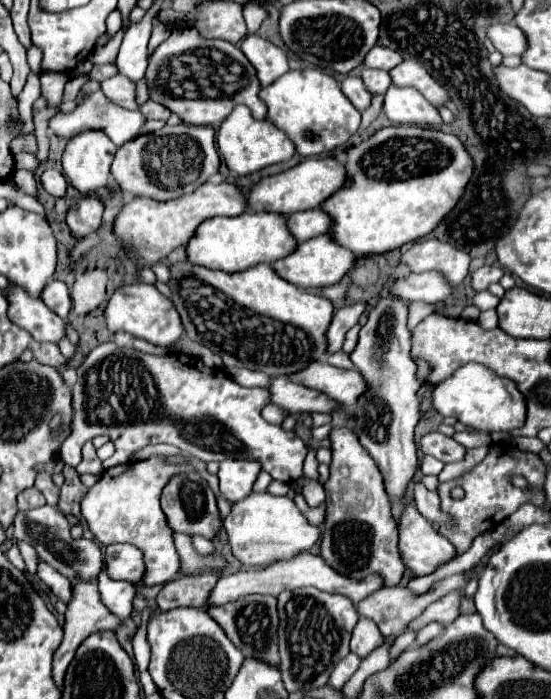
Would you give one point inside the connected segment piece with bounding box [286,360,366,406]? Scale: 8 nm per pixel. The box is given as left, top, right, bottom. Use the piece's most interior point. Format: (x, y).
(345, 386)

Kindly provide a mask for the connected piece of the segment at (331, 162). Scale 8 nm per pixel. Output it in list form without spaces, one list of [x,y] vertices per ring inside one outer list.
[[[306,158],[298,166],[280,172],[276,176],[268,176],[260,180],[248,192],[248,210],[250,212],[274,212],[290,216],[300,210],[318,208],[326,198],[338,192],[346,184],[346,168],[336,158]]]

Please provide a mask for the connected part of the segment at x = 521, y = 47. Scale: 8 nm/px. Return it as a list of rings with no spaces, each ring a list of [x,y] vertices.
[[[494,24],[488,28],[486,36],[504,56],[520,56],[526,50],[524,32],[516,28],[516,24]]]

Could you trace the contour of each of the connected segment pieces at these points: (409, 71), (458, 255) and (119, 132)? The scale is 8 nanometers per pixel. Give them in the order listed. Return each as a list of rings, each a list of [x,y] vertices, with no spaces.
[[[416,60],[400,62],[396,68],[390,70],[390,78],[392,78],[394,86],[412,86],[412,88],[416,88],[434,106],[450,102],[448,92],[444,92],[444,88]]]
[[[420,240],[400,256],[400,264],[416,274],[430,270],[440,272],[450,286],[458,286],[468,274],[470,256],[440,240]]]
[[[94,92],[90,94],[84,104],[76,106],[76,110],[72,110],[70,114],[54,114],[48,122],[48,130],[54,134],[54,136],[60,136],[60,138],[74,138],[82,132],[88,132],[88,130],[100,130],[104,132],[116,146],[122,146],[126,144],[128,140],[134,140],[138,134],[140,134],[140,128],[144,124],[144,116],[138,112],[138,110],[126,110],[126,108],[118,108],[116,104],[110,104],[106,100],[106,96],[102,96],[102,92]]]

